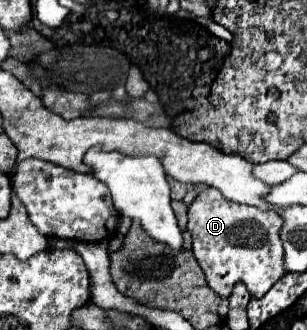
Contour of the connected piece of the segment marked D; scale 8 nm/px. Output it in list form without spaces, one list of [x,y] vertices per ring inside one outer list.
[[[212,187],[202,191],[188,209],[188,231],[208,287],[220,297],[230,297],[234,285],[242,281],[254,299],[262,299],[274,281],[286,273],[280,239],[282,223],[280,215],[272,209],[232,203]]]

